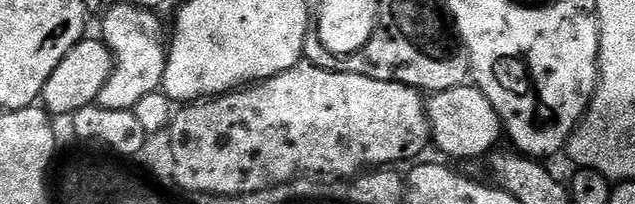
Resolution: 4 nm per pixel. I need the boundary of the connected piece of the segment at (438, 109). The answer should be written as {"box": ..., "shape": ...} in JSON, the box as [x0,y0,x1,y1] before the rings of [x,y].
{"box":[427,84,505,158],"shape":[[[464,84],[452,90],[438,91],[432,98],[435,99],[427,102],[427,115],[431,121],[434,149],[439,149],[441,153],[448,154],[451,158],[479,158],[482,154],[490,155],[500,145],[499,137],[502,139],[505,134],[503,122],[497,116],[493,104],[489,104],[489,100],[480,92],[478,86]]]}

